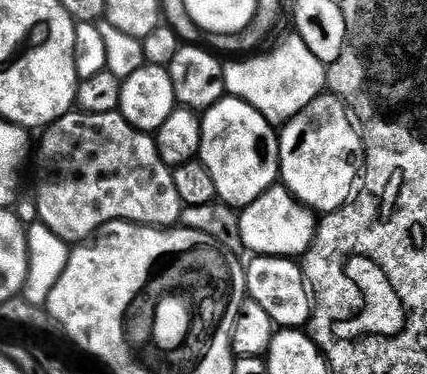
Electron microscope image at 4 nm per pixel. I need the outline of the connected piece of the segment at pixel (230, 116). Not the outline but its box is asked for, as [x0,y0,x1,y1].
[198,95,281,210]

